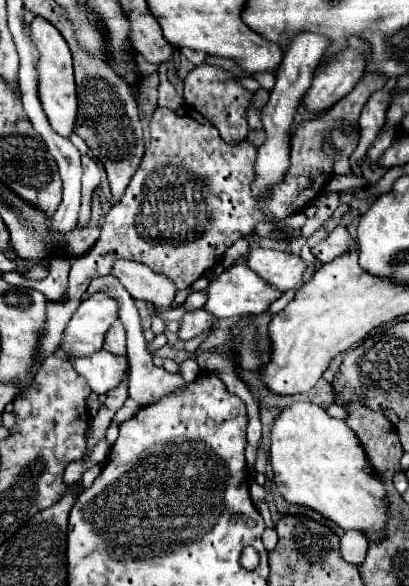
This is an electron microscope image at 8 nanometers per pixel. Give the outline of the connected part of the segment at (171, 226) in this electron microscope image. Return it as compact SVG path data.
M182 105L180 109L158 107L150 121L150 137L152 137L150 147L146 149L138 171L130 179L124 197L104 217L104 227L98 243L90 249L88 255L72 261L66 303L48 303L46 333L42 333L42 355L38 355L38 363L34 365L34 369L38 369L38 365L48 355L52 355L62 343L64 327L70 321L76 307L80 305L82 295L90 285L90 279L110 273L114 261L130 259L148 265L152 271L158 271L174 279L178 289L186 289L206 271L220 265L226 249L236 239L248 237L258 221L266 221L266 215L256 207L258 201L250 191L250 183L254 179L256 153L248 141L228 145L226 141L222 141L216 127L210 121L202 119L202 115L198 115L198 111L194 111L188 105Z

